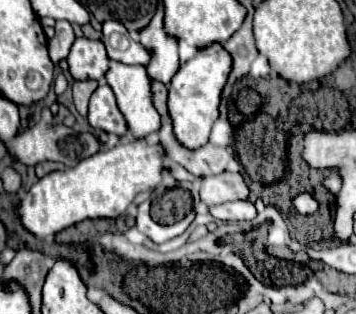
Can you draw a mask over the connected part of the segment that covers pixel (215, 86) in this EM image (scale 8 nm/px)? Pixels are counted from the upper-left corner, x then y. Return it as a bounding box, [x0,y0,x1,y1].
[168,48,232,150]

